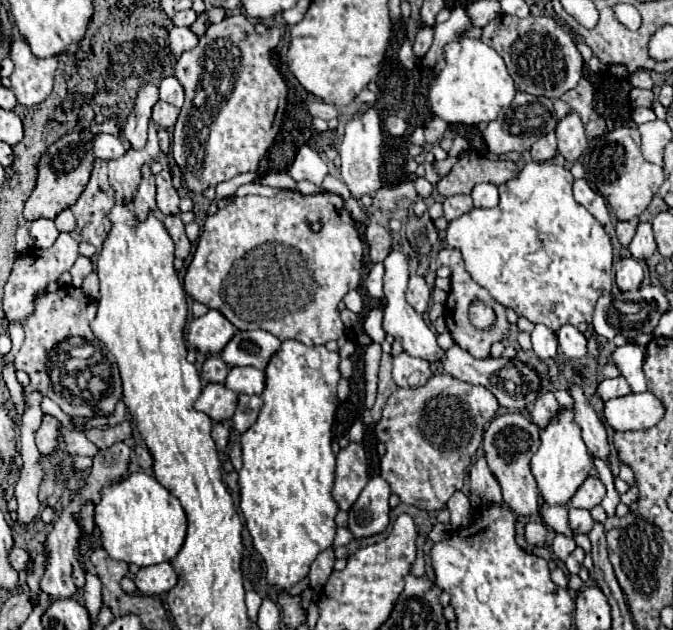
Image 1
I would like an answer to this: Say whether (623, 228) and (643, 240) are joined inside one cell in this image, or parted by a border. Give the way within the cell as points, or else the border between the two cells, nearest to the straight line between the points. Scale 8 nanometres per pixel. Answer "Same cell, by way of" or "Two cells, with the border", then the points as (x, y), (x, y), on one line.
Two cells, with the border (628, 247), (628, 245), (630, 245), (630, 243), (632, 242), (634, 235), (636, 234), (636, 229), (639, 225), (639, 221)

